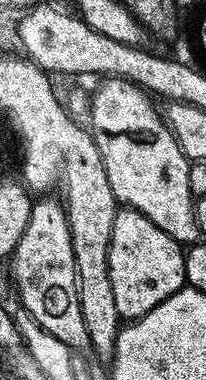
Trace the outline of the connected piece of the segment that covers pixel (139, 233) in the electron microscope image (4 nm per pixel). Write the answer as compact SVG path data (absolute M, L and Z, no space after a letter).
M128 207L118 208L109 244L109 274L115 308L119 310L122 322L138 321L159 307L159 303L186 288L184 262L185 249L178 241L171 239L167 231L159 231L159 227L155 227L155 223L151 223L151 219L139 211Z

